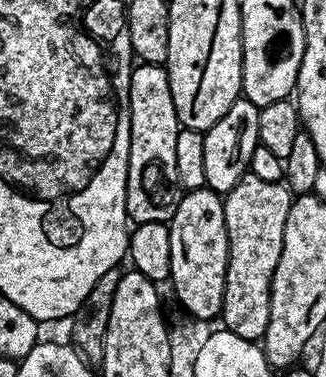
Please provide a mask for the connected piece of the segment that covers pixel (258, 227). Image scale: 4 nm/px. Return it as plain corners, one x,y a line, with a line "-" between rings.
251,171
223,198
228,236
226,295
222,303
223,328
242,339
259,342
270,323
270,287
278,255
282,255
282,235
286,231
286,215
294,194
287,184
258,179

